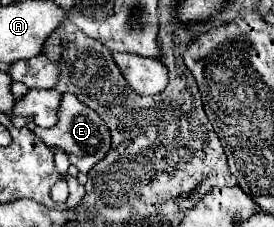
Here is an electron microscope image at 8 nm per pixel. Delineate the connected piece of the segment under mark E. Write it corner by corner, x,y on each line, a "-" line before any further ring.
64,94
62,96
62,106
58,110
58,124
54,128
34,128
34,134
38,138
42,138
42,142
52,148
54,152
62,150
68,154
70,164
78,166
80,172
88,172
96,162
100,162
106,152
110,150
110,130
106,126
106,122
88,106
84,106
82,102
78,102
78,98
74,94

